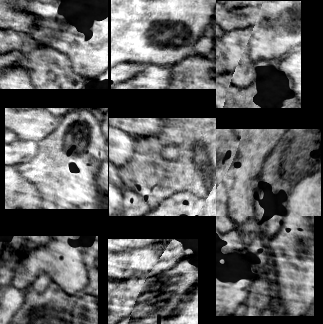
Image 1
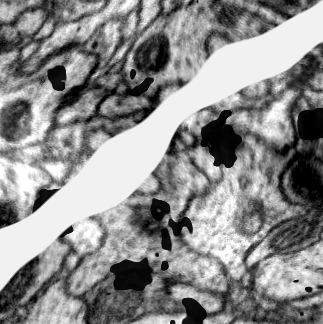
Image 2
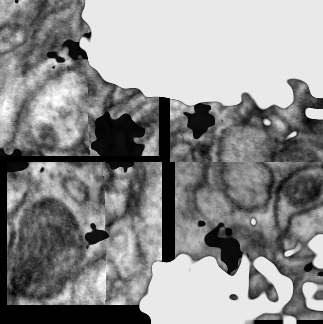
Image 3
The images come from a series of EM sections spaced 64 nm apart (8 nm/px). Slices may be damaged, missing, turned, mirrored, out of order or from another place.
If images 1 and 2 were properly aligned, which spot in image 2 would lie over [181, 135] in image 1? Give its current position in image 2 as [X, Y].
[83, 147]

